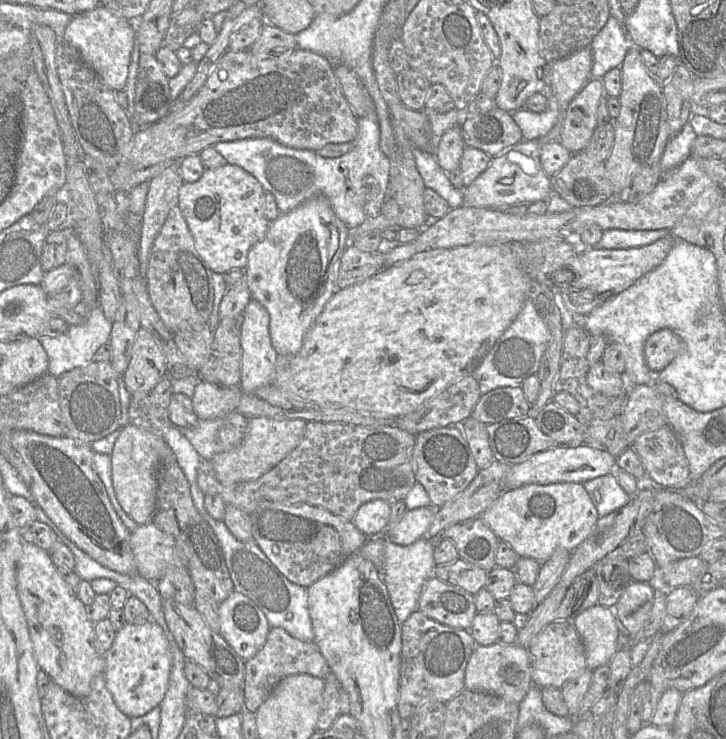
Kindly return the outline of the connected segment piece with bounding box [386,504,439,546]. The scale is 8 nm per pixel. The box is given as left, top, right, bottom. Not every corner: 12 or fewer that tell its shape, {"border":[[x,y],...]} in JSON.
{"border":[[439,507],[407,510],[387,538],[411,545],[423,538]]}

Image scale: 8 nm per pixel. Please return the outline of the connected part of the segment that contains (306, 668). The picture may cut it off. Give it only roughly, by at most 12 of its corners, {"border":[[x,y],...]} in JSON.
{"border":[[271,628],[245,661],[244,708],[256,713],[286,676],[325,679],[314,641]]}

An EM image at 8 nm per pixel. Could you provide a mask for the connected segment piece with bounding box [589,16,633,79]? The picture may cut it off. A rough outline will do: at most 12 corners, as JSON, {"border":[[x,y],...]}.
{"border":[[611,16],[589,46],[593,79],[619,68],[633,47]]}

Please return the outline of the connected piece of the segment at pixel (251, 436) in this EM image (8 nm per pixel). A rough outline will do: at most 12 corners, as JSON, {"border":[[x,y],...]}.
{"border":[[248,418],[211,463],[224,486],[256,480],[302,441],[307,421]]}

